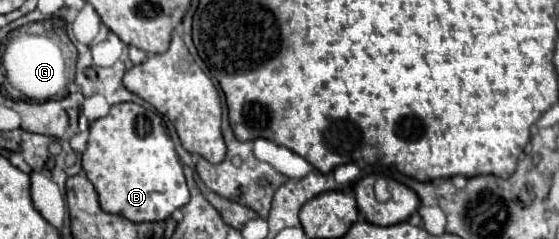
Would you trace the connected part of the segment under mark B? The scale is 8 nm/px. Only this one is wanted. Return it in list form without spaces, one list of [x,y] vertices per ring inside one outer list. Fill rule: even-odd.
[[[137,103],[113,105],[109,115],[97,119],[89,129],[89,143],[83,153],[83,171],[95,185],[99,193],[99,203],[103,211],[123,215],[133,223],[143,221],[165,221],[175,209],[183,207],[189,199],[189,189],[185,183],[181,161],[175,153],[175,145],[167,135],[163,117],[155,109],[145,109]]]

